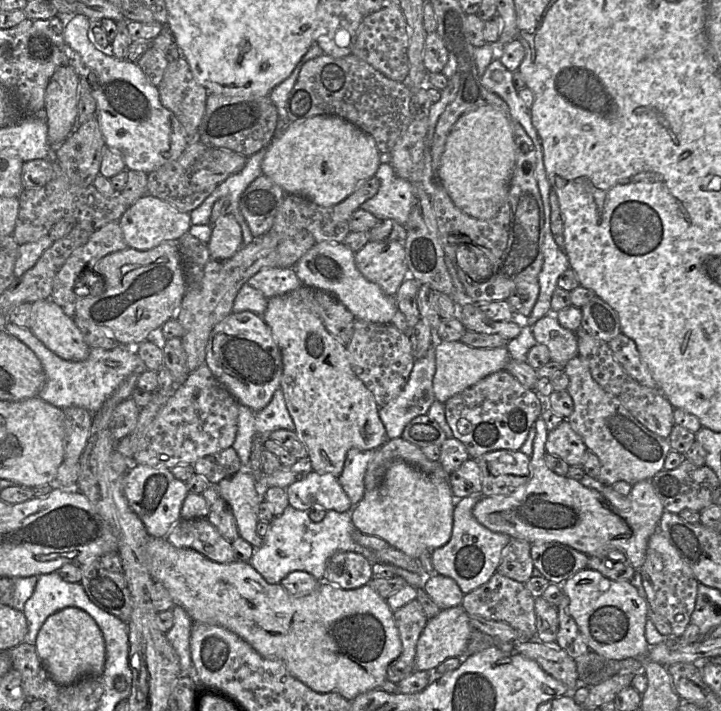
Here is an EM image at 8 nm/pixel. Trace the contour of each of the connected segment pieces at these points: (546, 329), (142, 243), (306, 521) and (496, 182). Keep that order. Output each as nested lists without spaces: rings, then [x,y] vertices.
[[[556,313],[546,314],[539,319],[533,325],[532,332],[538,344],[549,349],[551,361],[566,365],[579,355],[576,334],[559,324]]]
[[[149,193],[130,205],[119,220],[127,245],[137,250],[149,250],[165,241],[178,241],[188,233],[192,223],[189,212],[183,212],[170,203]]]
[[[288,505],[284,512],[275,517],[269,526],[263,543],[256,548],[248,561],[268,582],[278,584],[293,571],[305,571],[320,582],[324,582],[327,560],[339,551],[352,551],[374,560],[374,552],[359,544],[352,537],[355,527],[350,511],[329,510],[321,522],[313,522],[308,511]]]
[[[493,106],[461,115],[452,127],[441,157],[439,183],[455,206],[479,220],[497,215],[507,197],[515,166],[515,142],[507,117]]]

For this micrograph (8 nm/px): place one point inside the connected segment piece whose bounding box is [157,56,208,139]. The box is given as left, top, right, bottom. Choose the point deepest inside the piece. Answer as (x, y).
(180, 92)

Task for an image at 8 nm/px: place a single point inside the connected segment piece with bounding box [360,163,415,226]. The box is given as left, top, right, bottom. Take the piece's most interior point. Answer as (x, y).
(395, 198)

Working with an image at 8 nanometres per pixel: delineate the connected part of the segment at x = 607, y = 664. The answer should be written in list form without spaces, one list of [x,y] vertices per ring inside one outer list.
[[[591,650],[574,660],[579,686],[590,688],[618,674],[620,670],[618,660],[607,659]]]

